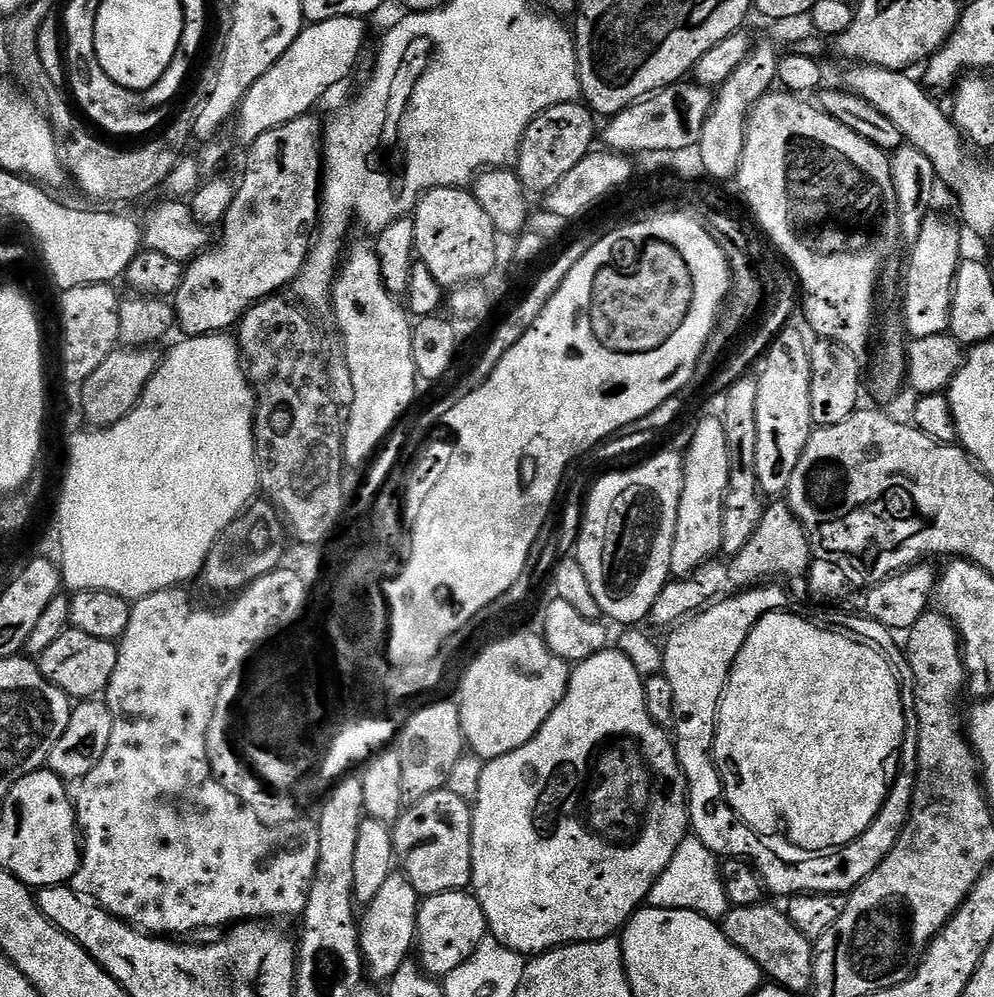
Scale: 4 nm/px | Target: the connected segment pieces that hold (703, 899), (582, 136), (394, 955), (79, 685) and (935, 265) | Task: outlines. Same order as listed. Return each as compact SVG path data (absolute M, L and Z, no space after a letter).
M689 834L675 851L670 864L655 880L648 895L648 904L658 909L694 910L708 920L721 921L730 907L725 894L719 859L695 834Z
M580 102L555 104L538 114L538 118L530 122L520 143L520 153L514 161L514 171L524 191L544 194L558 186L558 182L562 182L562 178L566 178L566 174L570 174L570 170L574 170L574 166L593 151L592 139L598 136L595 122L592 109Z
M393 874L386 878L386 882L382 882L378 894L374 894L372 903L367 905L365 911L368 913L359 917L360 952L364 955L367 975L373 981L391 980L398 966L410 959L416 943L416 919L420 913L420 901L421 897L414 886L410 886L408 879L403 874Z
M67 627L44 652L39 653L38 667L40 673L51 684L58 686L73 701L90 700L99 697L110 682L110 674L114 674L114 662L118 662L117 645L110 640L93 638L90 634L82 634L82 630Z
M929 214L924 217L918 238L910 246L908 269L904 272L904 328L911 339L926 338L930 334L945 334L950 322L952 305L952 283L960 265L961 229L943 220L940 216Z

